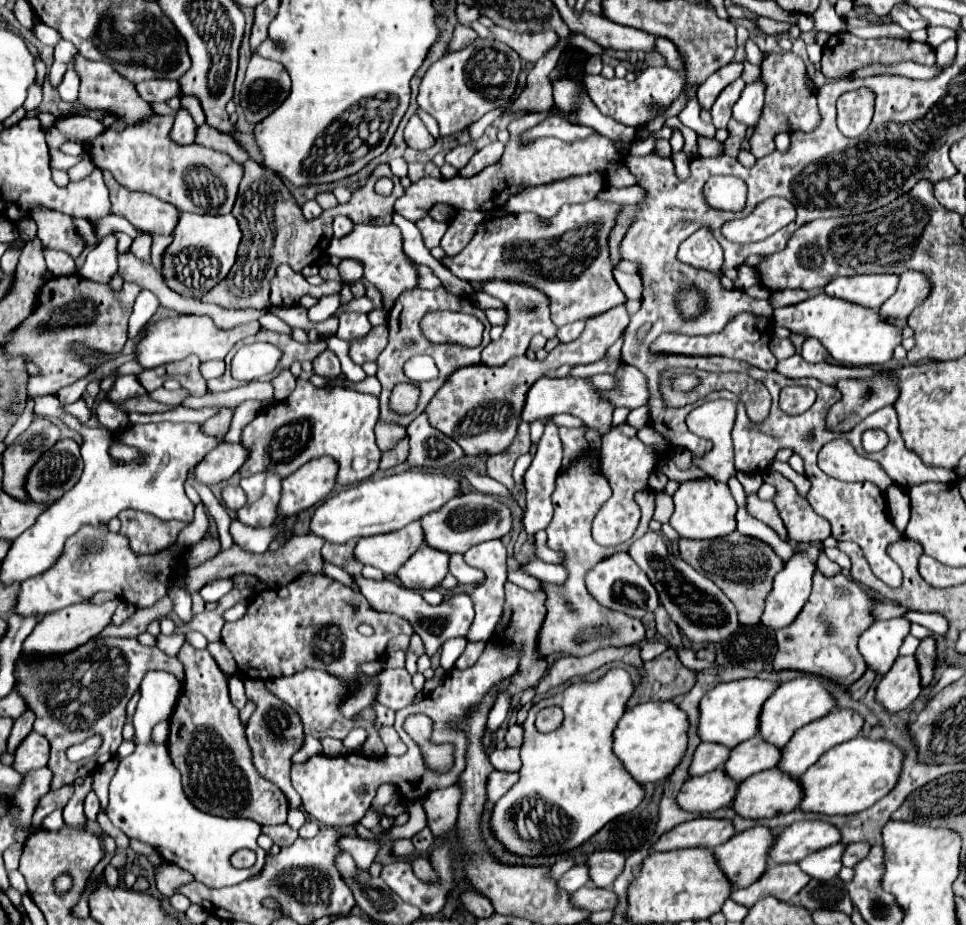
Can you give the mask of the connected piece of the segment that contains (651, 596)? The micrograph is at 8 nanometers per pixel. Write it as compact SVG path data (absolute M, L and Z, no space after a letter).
M626 552L612 554L608 560L602 560L600 564L596 564L586 574L586 586L598 604L602 604L608 610L622 612L630 618L642 618L644 614L654 612L658 606L658 596L656 596L654 586L650 584L648 576L644 576L644 572L640 572L638 564Z

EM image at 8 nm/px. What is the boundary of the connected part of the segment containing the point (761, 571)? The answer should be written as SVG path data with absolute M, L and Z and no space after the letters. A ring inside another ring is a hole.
M732 532L722 538L714 540L686 540L680 538L678 542L680 558L684 558L692 568L696 568L700 574L706 574L716 580L716 584L722 588L722 592L736 604L740 624L744 626L756 626L760 620L760 614L764 610L764 598L772 590L772 580L776 572L784 566L780 558L774 554L770 546L764 542L744 536L740 532Z

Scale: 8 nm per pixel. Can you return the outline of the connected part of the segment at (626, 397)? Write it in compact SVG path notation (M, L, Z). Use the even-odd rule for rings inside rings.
M620 366L614 372L616 388L600 390L600 396L608 400L614 408L638 408L646 406L648 392L646 392L646 378L632 366Z

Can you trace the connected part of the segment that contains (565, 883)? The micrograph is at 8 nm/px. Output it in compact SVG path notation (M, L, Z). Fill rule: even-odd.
M584 864L572 866L562 878L558 878L556 884L558 884L560 890L566 890L568 894L576 892L578 888L582 888L582 886L588 884L588 870L586 870L586 866Z

